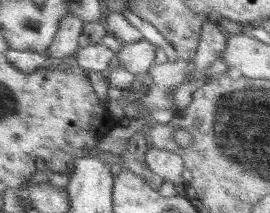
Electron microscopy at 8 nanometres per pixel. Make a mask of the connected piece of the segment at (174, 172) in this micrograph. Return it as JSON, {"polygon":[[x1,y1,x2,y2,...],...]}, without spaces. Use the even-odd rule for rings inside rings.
{"polygon":[[150,147,145,153,145,161,148,167,160,175,165,181,173,183,178,197,185,196,184,181,182,172,184,172,184,159,172,151,156,147]]}

